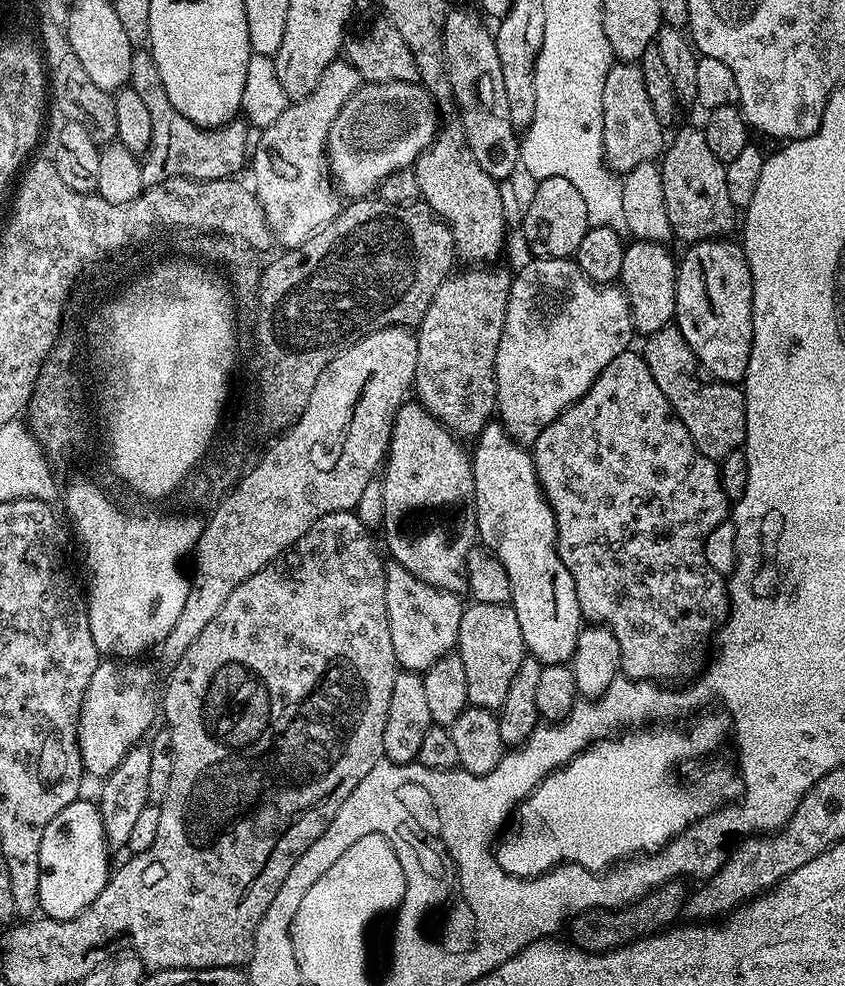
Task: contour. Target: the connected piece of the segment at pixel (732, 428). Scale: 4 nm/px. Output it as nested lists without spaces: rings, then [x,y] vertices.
[[[675,326],[658,330],[643,343],[642,355],[646,366],[650,366],[650,374],[654,382],[658,382],[658,390],[666,394],[666,402],[670,402],[682,426],[690,430],[694,446],[706,454],[706,458],[717,462],[724,460],[726,454],[737,451],[746,438],[743,391],[737,385],[711,376]]]

